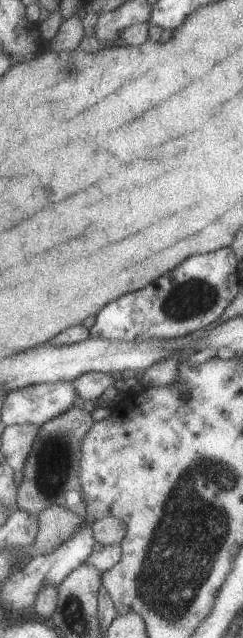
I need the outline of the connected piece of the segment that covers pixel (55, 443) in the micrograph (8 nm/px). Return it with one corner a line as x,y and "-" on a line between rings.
76,403
64,413
47,419
38,426
29,454
22,468
22,480
16,488
17,510
37,515
48,505
67,506
67,494
81,493
79,482
79,456
82,437
87,434
94,420
90,412

